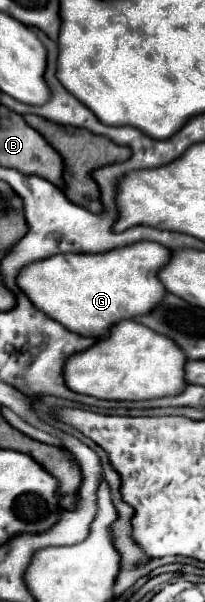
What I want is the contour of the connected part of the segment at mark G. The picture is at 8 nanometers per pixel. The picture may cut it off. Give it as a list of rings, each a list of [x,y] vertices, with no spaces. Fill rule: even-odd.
[[[151,241],[107,251],[105,255],[53,255],[53,259],[25,267],[17,277],[17,285],[29,293],[35,307],[41,307],[41,311],[69,331],[83,337],[105,339],[119,321],[149,315],[149,311],[163,303],[167,289],[157,275],[169,261],[171,251]]]

